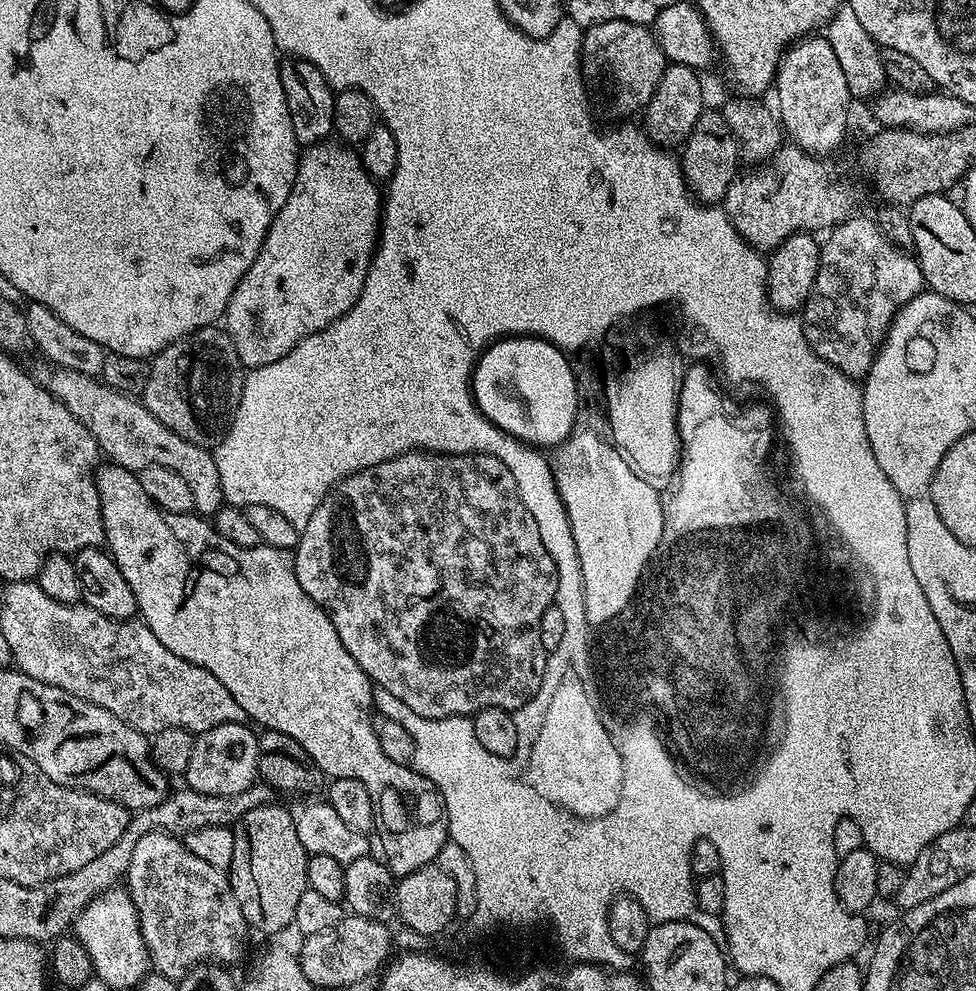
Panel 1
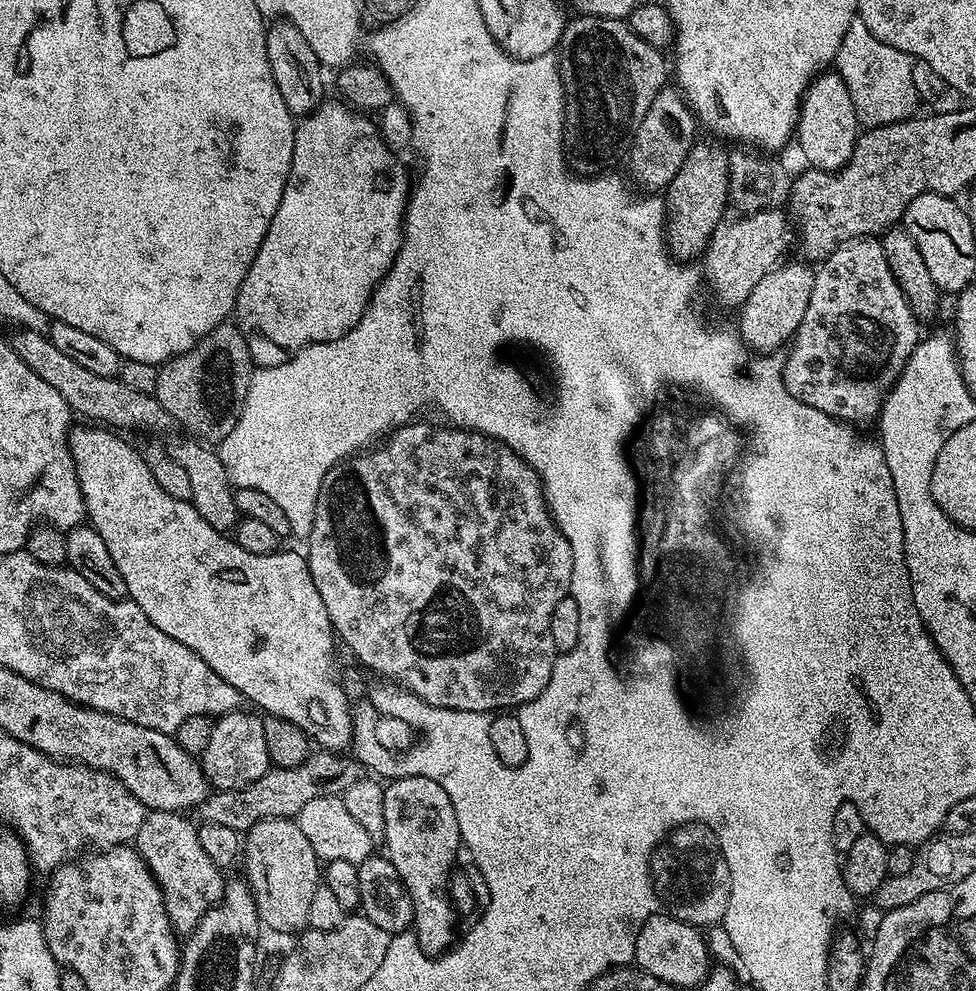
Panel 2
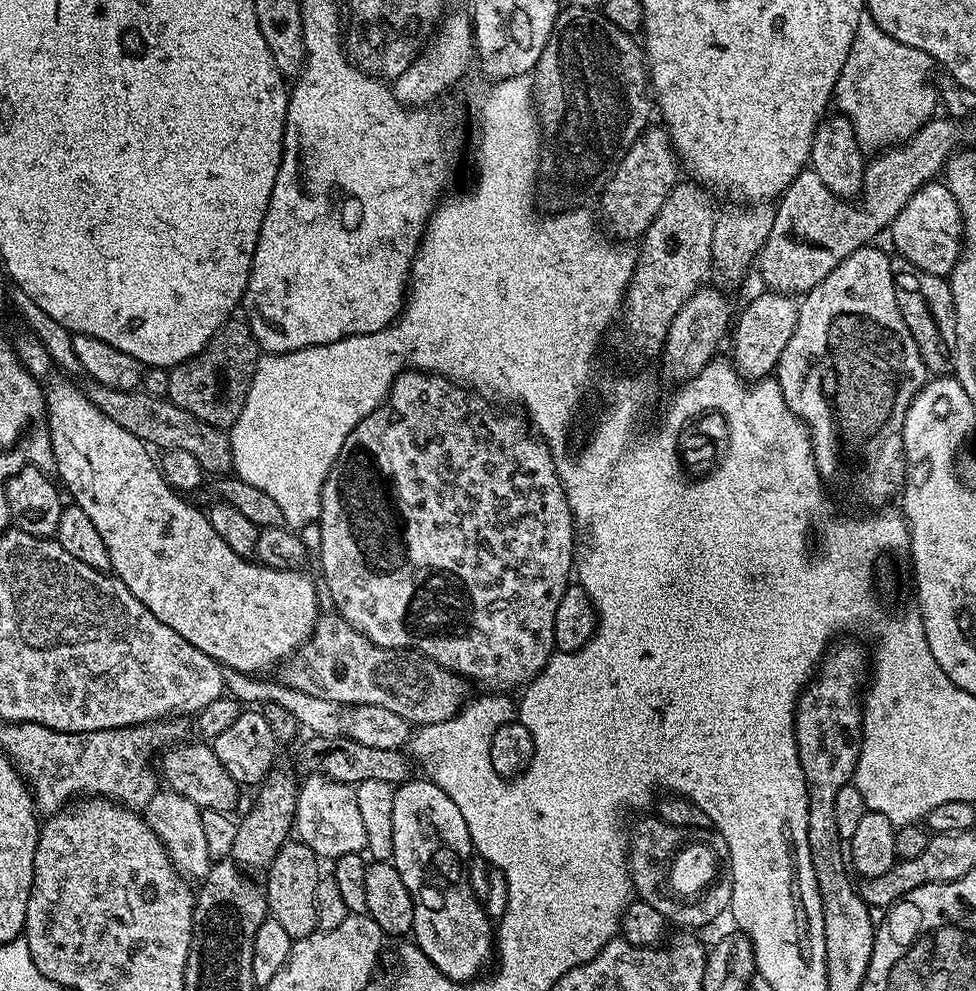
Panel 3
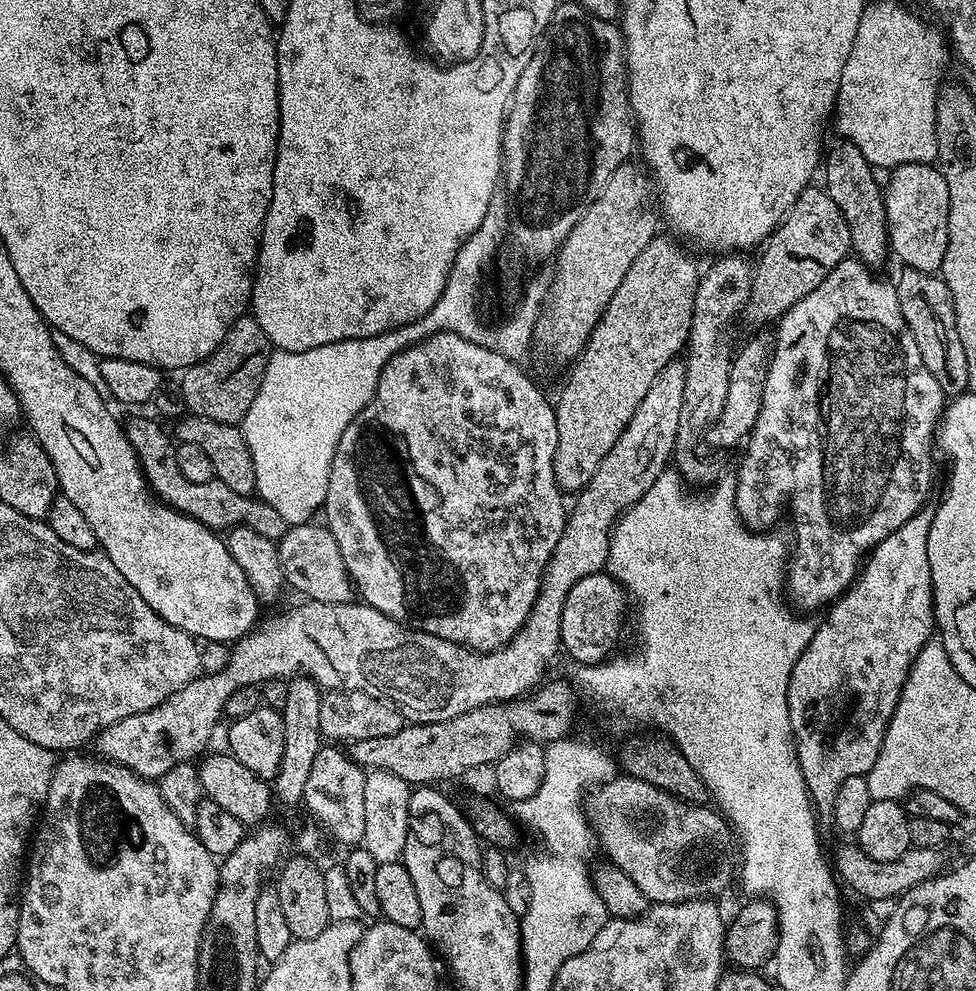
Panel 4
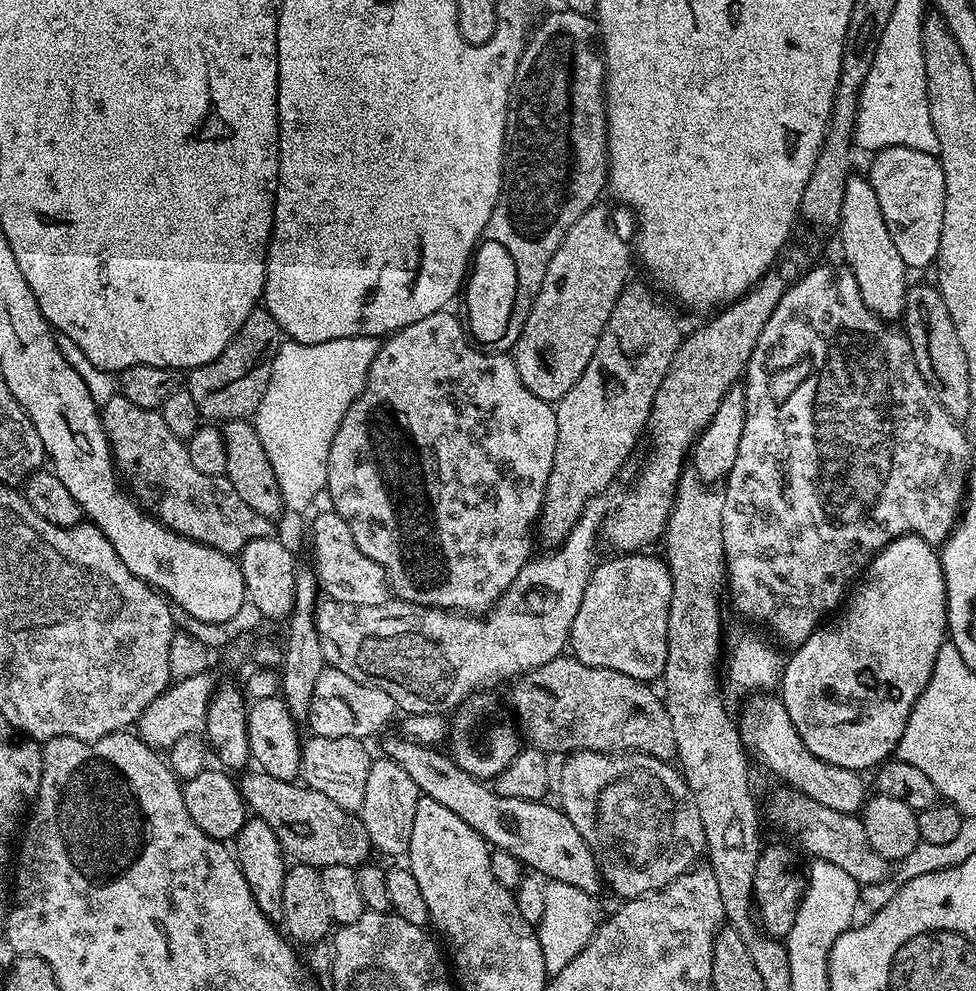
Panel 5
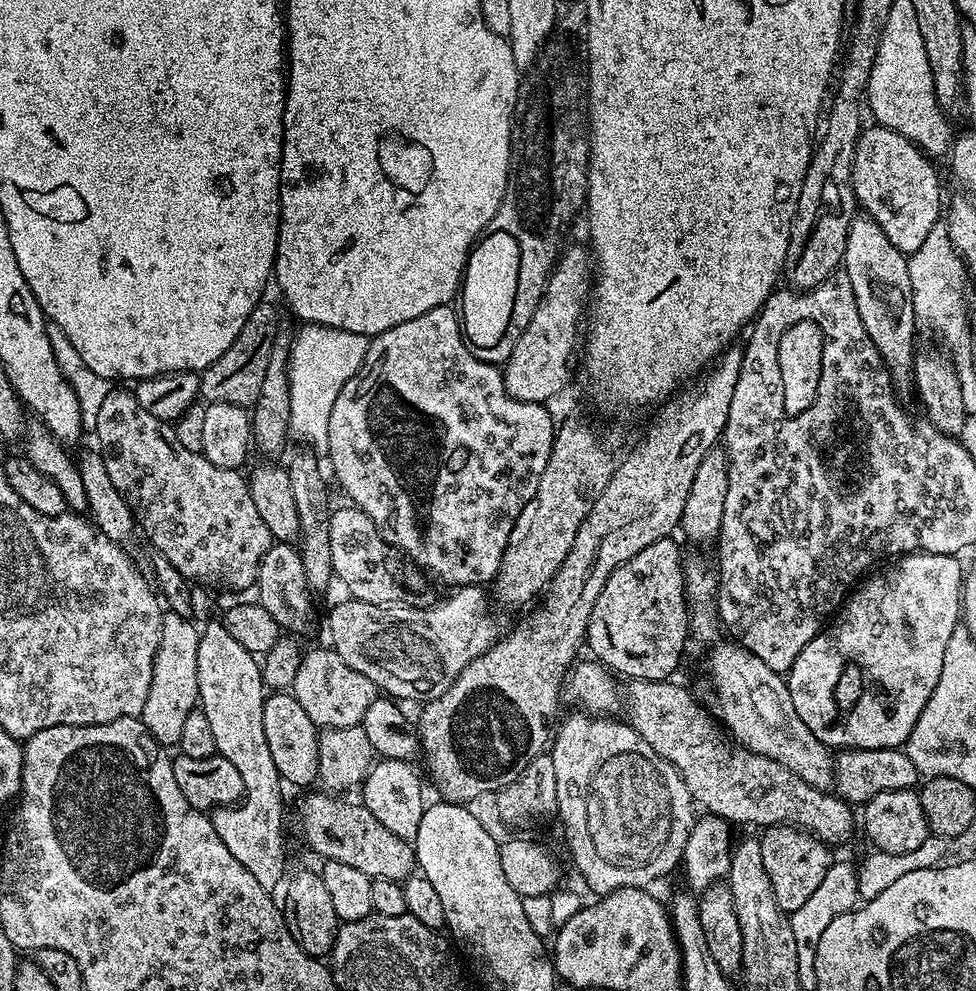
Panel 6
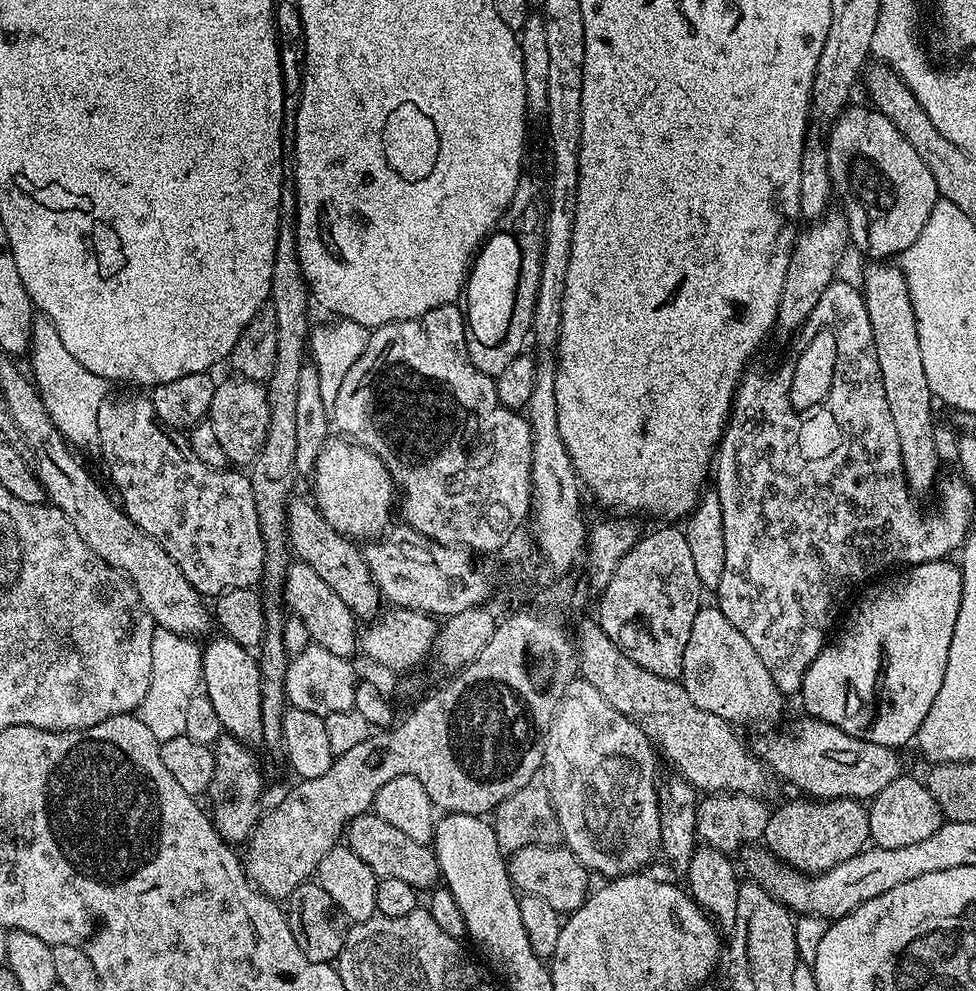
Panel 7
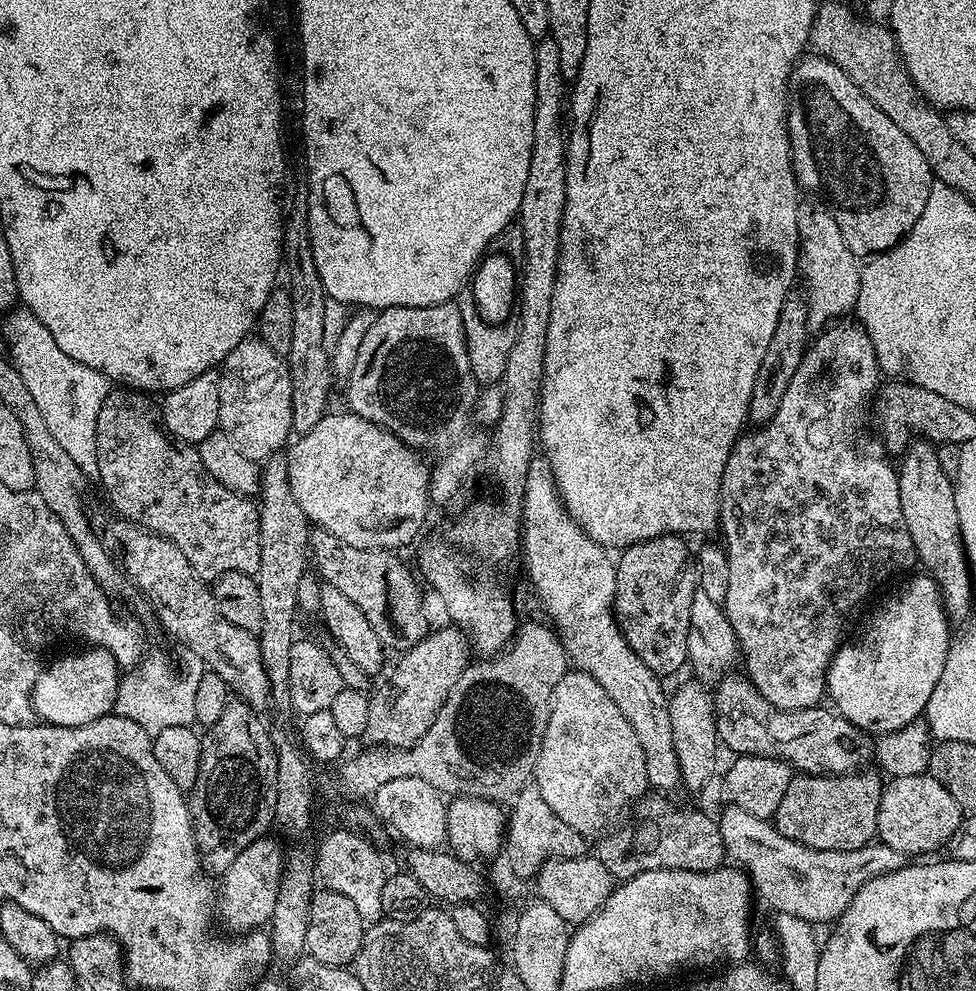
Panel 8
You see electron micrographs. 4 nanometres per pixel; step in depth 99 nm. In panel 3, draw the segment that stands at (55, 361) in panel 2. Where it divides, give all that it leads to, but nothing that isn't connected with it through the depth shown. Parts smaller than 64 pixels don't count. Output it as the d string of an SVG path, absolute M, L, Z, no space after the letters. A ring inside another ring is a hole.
M92 384L87 389L87 394L90 402L94 402L94 406L102 410L106 418L118 422L122 430L130 430L130 434L134 434L134 438L138 438L143 444L153 449L160 448L161 453L170 450L186 450L194 454L194 458L198 458L205 473L212 475L213 472L214 475L220 476L219 478L227 477L233 471L232 441L229 433L225 429L215 428L202 422L202 418L194 418L190 410L182 410L182 406L173 404L171 400L152 397L143 390L126 392L114 390L110 386Z

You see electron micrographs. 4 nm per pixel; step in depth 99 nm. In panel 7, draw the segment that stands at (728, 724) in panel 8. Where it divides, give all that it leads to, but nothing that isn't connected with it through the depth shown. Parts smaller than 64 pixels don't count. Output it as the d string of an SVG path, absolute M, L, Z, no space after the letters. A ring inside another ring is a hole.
M803 718L793 726L790 732L768 732L760 736L754 743L754 751L760 757L760 761L773 773L785 776L796 788L801 788L801 793L812 798L832 800L834 798L850 798L861 802L871 801L890 782L894 782L902 774L897 749L878 746L874 742L859 740L857 736L851 736L842 731L838 726L830 726L825 720L813 720Z

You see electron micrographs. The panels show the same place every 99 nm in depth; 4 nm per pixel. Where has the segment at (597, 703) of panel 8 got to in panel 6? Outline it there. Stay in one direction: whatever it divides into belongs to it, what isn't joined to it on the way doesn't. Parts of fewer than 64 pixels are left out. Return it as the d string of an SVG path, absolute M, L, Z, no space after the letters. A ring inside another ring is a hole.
M583 710L573 711L573 716L568 716L564 721L559 721L560 729L555 729L554 739L550 744L550 755L554 762L554 775L558 782L558 820L564 823L564 836L568 839L568 852L572 855L572 860L576 863L576 868L580 871L580 876L584 879L584 884L590 891L596 892L597 897L608 896L614 890L619 888L643 888L647 889L648 884L652 884L655 880L660 880L663 876L668 876L672 871L677 871L684 859L684 851L686 850L686 838L690 838L690 830L696 823L697 813L692 813L694 809L694 801L690 790L686 790L686 782L682 782L682 778L678 774L678 770L674 770L674 766L670 766L670 762L666 762L658 754L654 754L654 750L650 750L650 746L646 742L646 738L642 738L642 734L638 734L633 730L631 723L625 722L620 718L605 718L603 716L593 716ZM624 723L624 724L623 724ZM671 836L676 836L676 844L671 840Z

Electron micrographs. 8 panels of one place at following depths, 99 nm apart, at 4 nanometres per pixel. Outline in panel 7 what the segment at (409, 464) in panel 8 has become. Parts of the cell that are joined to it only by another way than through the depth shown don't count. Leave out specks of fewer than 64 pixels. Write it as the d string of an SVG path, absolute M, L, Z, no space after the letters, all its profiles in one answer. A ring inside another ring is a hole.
M347 438L329 439L323 450L318 454L316 459L316 468L310 473L312 480L312 492L316 509L334 526L336 532L351 538L353 541L372 542L377 538L383 537L389 531L390 525L394 520L394 509L398 504L398 489L396 483L392 481L390 470L370 450L366 450L360 444L354 444Z

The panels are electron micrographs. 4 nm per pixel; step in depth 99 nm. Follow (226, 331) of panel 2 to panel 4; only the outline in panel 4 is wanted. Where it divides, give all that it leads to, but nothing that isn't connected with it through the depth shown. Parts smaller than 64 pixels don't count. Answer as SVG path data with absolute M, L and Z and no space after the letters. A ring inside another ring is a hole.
M251 314L239 316L230 326L226 338L222 338L210 355L183 369L181 376L184 377L178 391L184 399L185 409L191 415L210 418L214 422L239 425L246 410L250 410L250 402L254 402L258 394L258 386L262 386L273 351L271 342L266 338L266 330L258 326Z

